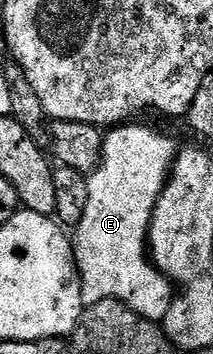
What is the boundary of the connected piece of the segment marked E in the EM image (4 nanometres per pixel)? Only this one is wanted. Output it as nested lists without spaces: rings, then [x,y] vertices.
[[[122,124],[110,129],[104,135],[101,163],[87,178],[89,183],[87,212],[83,212],[83,220],[75,227],[71,241],[73,255],[77,261],[77,271],[81,277],[83,304],[87,308],[99,304],[99,300],[104,298],[114,298],[127,304],[135,312],[139,312],[139,316],[161,324],[164,323],[167,312],[171,308],[175,290],[169,287],[169,282],[165,279],[168,277],[153,265],[147,243],[155,204],[165,191],[165,183],[169,180],[173,161],[177,159],[179,150],[178,147],[173,147],[173,142],[167,135],[160,134],[149,126],[133,125],[137,124]]]

